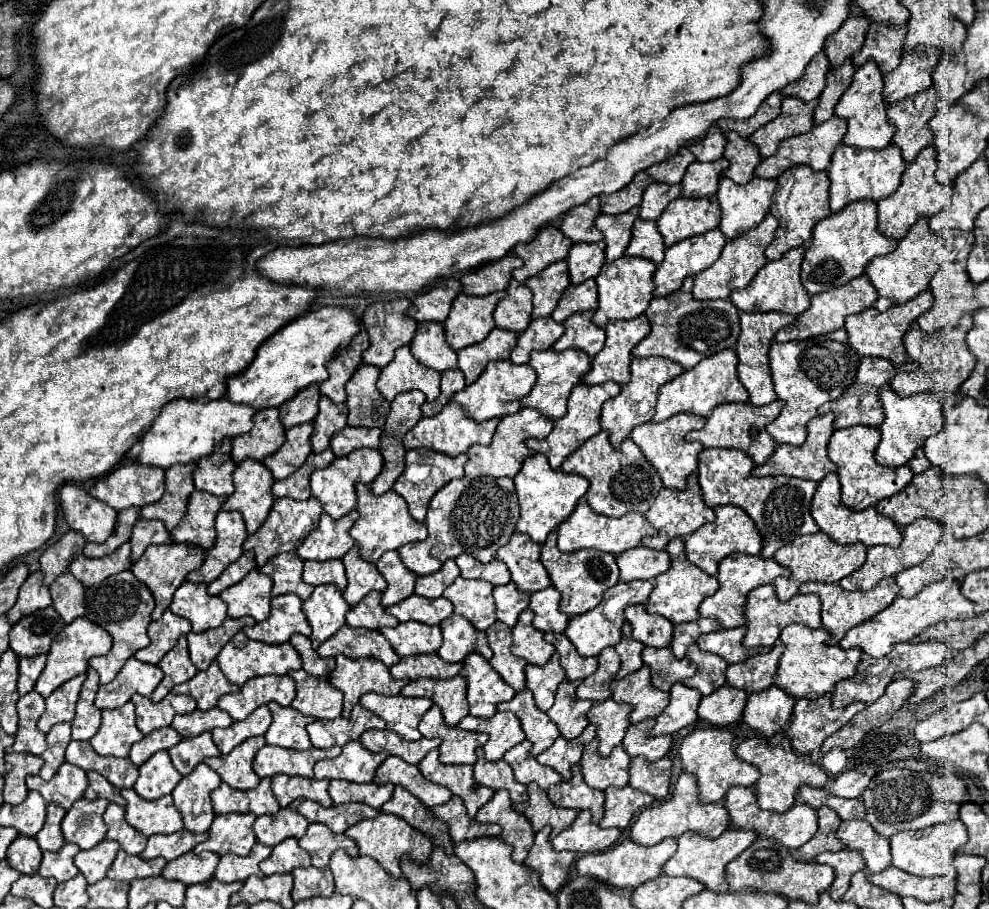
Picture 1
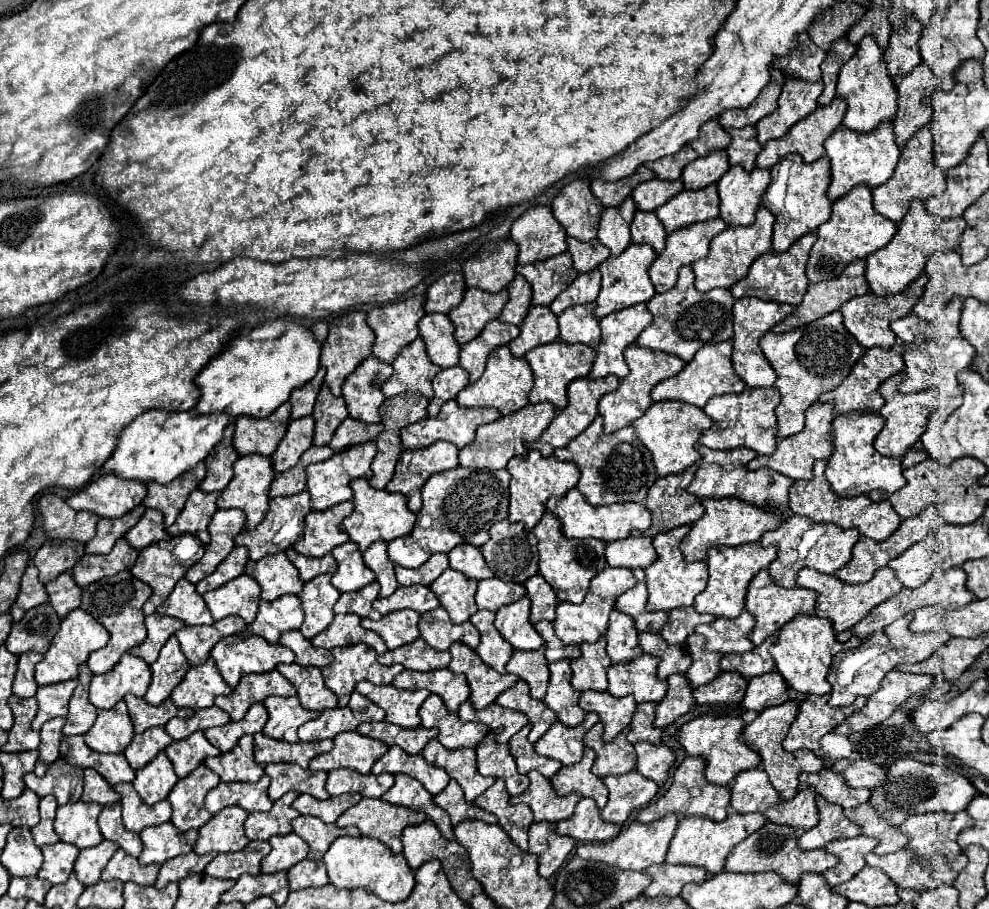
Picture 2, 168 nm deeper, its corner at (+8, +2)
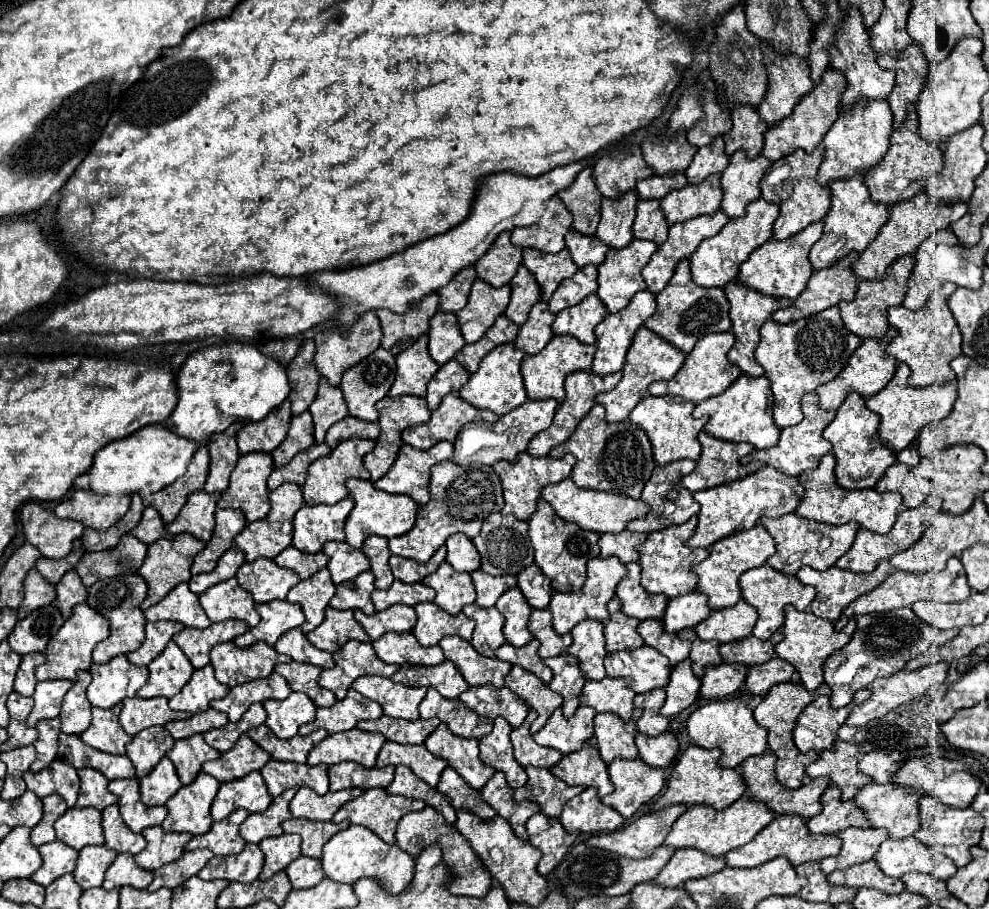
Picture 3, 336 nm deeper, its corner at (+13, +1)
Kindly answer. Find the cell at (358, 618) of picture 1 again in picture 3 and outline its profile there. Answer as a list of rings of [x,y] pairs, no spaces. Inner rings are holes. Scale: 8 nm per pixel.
[[[363,572],[359,578],[351,580],[351,584],[337,586],[337,592],[331,598],[329,606],[335,610],[361,610],[365,614],[373,614],[375,612],[371,602],[373,590],[375,590],[373,574]]]

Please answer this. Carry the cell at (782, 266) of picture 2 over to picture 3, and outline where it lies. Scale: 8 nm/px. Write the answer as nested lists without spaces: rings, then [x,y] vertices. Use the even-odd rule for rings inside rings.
[[[815,222],[811,226],[807,226],[805,230],[801,230],[799,234],[779,242],[779,240],[767,240],[761,248],[757,248],[741,266],[741,272],[737,276],[739,284],[763,292],[765,296],[773,296],[773,298],[789,298],[795,300],[803,290],[807,280],[811,278],[813,270],[809,264],[809,250],[811,246],[817,242],[817,238],[823,232],[823,224]]]

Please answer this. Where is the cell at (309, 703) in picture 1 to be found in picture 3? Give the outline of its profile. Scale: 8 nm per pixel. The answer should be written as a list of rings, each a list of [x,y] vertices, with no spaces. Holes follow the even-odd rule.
[[[289,662],[289,664],[277,664],[275,672],[279,672],[295,692],[307,694],[315,706],[333,706],[337,702],[335,694],[331,690],[323,690],[317,684],[317,678],[321,674],[319,666],[311,664],[299,664],[299,662]]]

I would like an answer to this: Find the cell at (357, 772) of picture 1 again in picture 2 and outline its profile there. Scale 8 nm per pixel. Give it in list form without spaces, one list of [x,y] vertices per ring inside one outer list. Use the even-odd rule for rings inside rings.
[[[358,731],[340,733],[334,737],[334,749],[310,761],[312,771],[332,771],[350,767],[360,773],[370,773],[372,765],[388,751],[384,741],[360,735]]]

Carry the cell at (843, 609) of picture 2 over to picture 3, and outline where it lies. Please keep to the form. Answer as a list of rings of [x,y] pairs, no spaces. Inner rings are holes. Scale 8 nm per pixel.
[[[881,560],[881,562],[877,564],[877,568],[875,568],[873,572],[869,572],[869,574],[853,574],[853,572],[843,572],[843,570],[839,570],[839,568],[829,568],[827,572],[819,572],[819,570],[813,570],[811,566],[803,566],[803,568],[797,572],[797,578],[799,578],[803,584],[815,586],[815,590],[817,590],[817,596],[815,596],[815,600],[813,600],[811,606],[809,606],[811,612],[813,612],[815,616],[821,616],[821,618],[827,618],[827,620],[835,622],[835,620],[843,614],[843,610],[845,610],[853,600],[857,600],[857,598],[865,596],[867,592],[875,590],[875,588],[877,588],[879,584],[883,584],[883,582],[887,580],[887,576],[893,574],[893,572],[895,572],[895,568],[891,568],[889,560]]]

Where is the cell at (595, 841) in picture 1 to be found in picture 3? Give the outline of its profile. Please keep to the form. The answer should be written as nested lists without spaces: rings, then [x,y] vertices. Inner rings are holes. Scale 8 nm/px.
[[[587,788],[583,794],[571,798],[565,804],[559,820],[567,832],[585,832],[585,834],[613,832],[613,830],[621,828],[625,822],[619,812],[601,804],[595,790],[591,790],[591,788]]]

